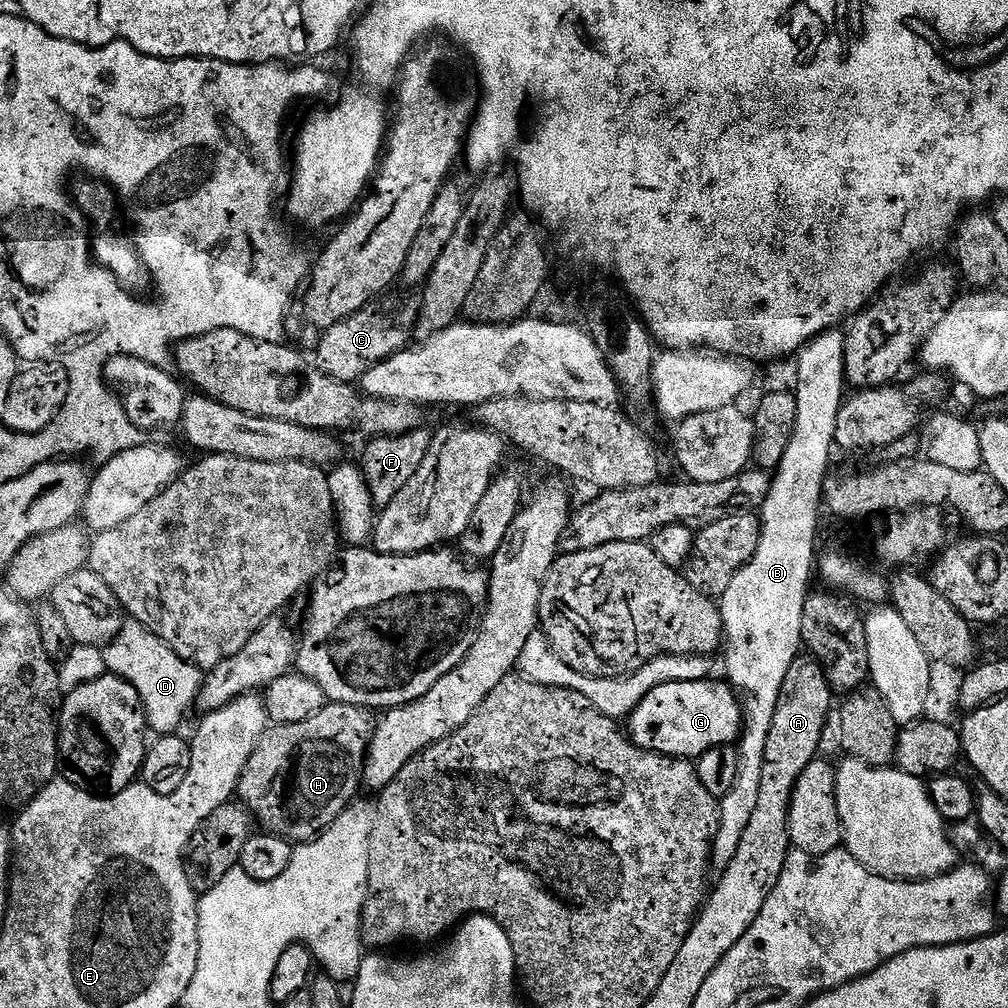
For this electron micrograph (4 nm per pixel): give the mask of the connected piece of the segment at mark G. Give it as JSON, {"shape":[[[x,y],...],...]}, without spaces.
{"shape":[[[716,678],[666,682],[654,686],[654,690],[650,690],[650,694],[638,702],[626,720],[626,732],[632,743],[647,752],[677,758],[699,758],[711,748],[735,745],[743,727],[741,697],[731,684],[719,684]]]}

